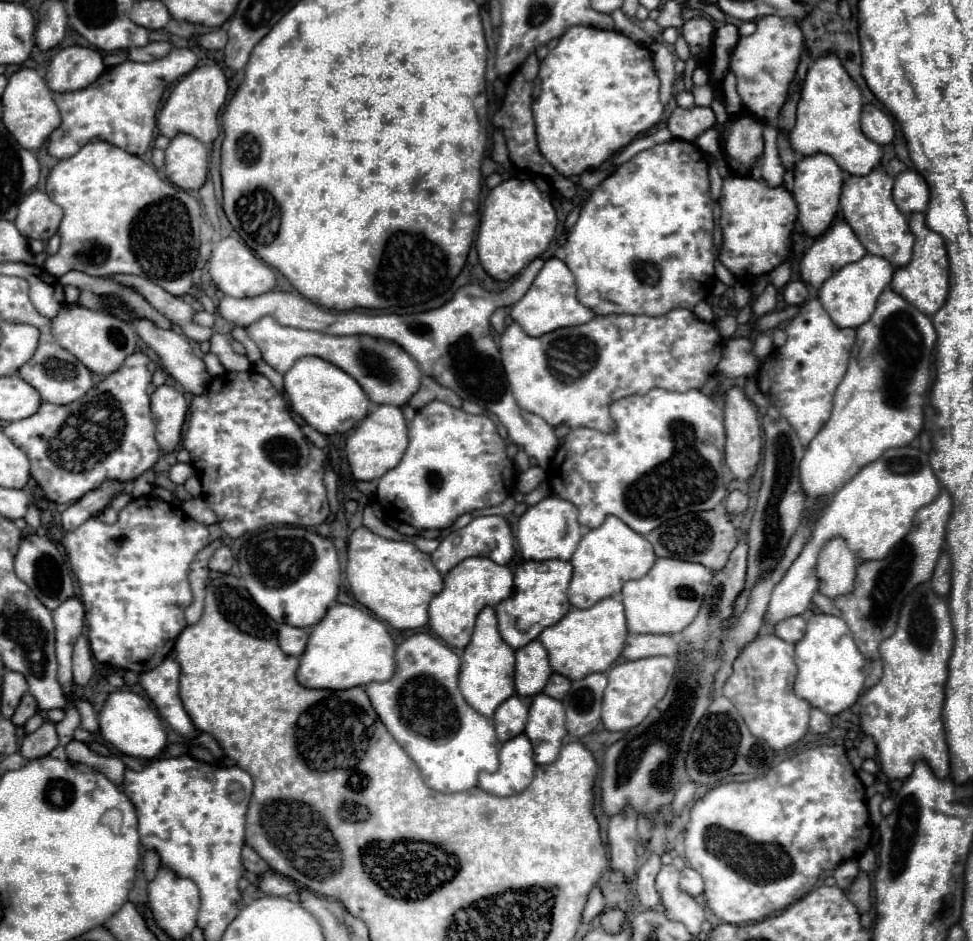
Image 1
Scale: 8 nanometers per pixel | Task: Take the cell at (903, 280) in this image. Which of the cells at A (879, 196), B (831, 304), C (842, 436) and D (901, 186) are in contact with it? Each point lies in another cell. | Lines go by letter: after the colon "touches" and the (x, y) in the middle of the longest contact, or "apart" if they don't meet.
A: touches (913, 245)
B: touches (892, 278)
C: touches (908, 302)
D: touches (915, 212)

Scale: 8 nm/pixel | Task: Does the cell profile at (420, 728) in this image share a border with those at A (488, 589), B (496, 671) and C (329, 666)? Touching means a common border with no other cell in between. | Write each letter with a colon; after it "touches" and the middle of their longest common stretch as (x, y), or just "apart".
A: touches (443, 641)
B: touches (463, 695)
C: touches (394, 668)

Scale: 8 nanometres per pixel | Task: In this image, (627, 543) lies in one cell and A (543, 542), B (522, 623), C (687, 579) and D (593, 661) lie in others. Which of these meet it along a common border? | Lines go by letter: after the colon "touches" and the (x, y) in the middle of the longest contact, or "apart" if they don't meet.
A: touches (575, 549)
B: touches (567, 591)
C: touches (637, 578)
D: touches (601, 600)

